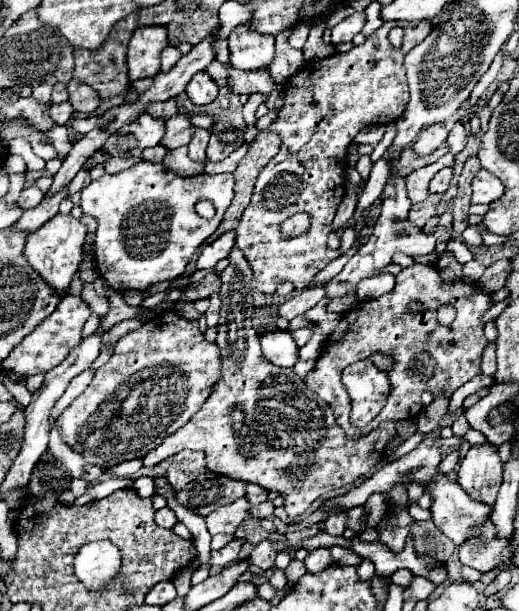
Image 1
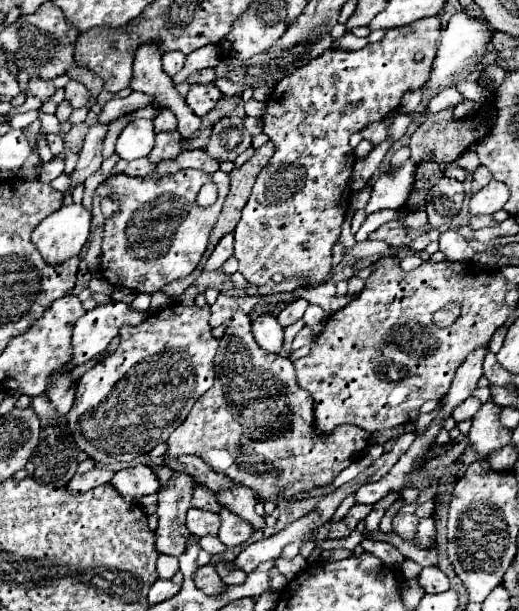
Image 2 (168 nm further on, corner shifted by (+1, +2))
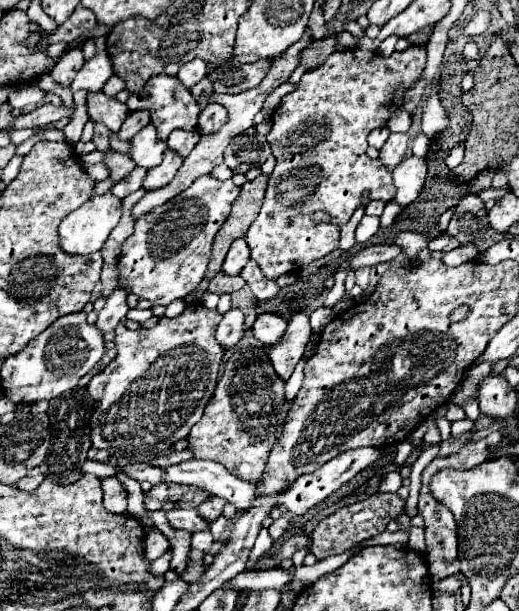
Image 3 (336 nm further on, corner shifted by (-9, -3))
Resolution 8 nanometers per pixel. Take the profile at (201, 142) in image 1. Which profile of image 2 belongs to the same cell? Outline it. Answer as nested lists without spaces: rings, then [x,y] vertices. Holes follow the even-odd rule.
[[[146,43],[136,51],[132,91],[140,91],[152,97],[152,105],[158,109],[170,109],[178,119],[178,131],[182,137],[190,137],[200,127],[200,117],[192,115],[186,97],[180,95],[172,79],[162,69],[162,53],[156,43]]]

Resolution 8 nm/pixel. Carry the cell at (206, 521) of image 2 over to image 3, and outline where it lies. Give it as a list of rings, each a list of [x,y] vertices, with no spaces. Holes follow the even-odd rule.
[[[178,508],[178,510],[170,510],[168,512],[168,522],[172,528],[176,530],[188,530],[190,534],[202,532],[202,530],[210,530],[210,522],[204,520],[196,508]]]

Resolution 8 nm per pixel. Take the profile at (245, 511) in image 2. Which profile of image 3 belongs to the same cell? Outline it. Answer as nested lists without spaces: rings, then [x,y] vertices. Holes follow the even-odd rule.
[[[132,464],[122,468],[130,478],[138,482],[150,482],[150,484],[160,484],[164,478],[164,468],[152,466],[152,464]]]

